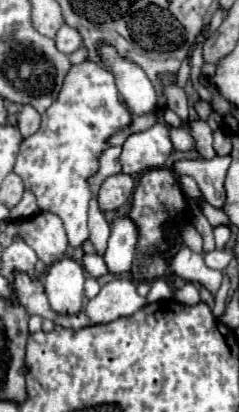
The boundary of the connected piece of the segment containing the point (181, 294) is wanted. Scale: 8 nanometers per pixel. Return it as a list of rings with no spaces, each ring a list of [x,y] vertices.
[[[184,282],[184,286],[178,288],[178,290],[174,292],[174,300],[180,302],[180,304],[186,304],[186,306],[198,304],[198,302],[200,302],[200,294],[198,294],[196,284],[192,284],[192,282]]]

